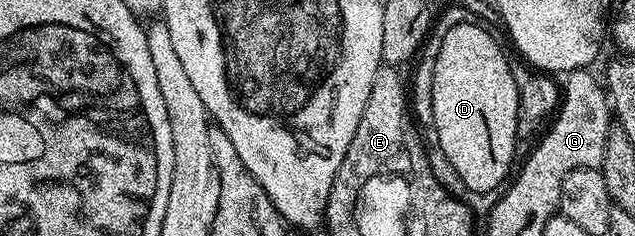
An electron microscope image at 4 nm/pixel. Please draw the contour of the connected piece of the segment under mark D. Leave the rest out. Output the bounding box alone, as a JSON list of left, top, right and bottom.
[432,22,519,192]

